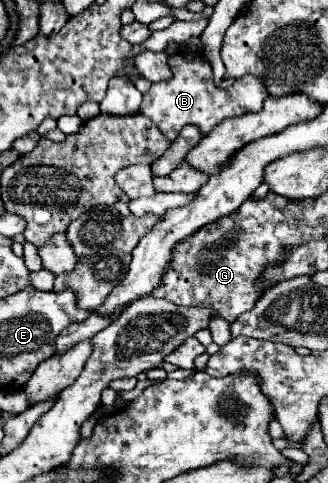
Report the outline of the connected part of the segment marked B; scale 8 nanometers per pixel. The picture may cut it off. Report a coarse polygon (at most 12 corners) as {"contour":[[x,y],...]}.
{"contour":[[175,53],[173,77],[143,95],[169,141],[185,125],[209,133],[227,117],[261,111],[261,79],[213,83],[203,55]]}

